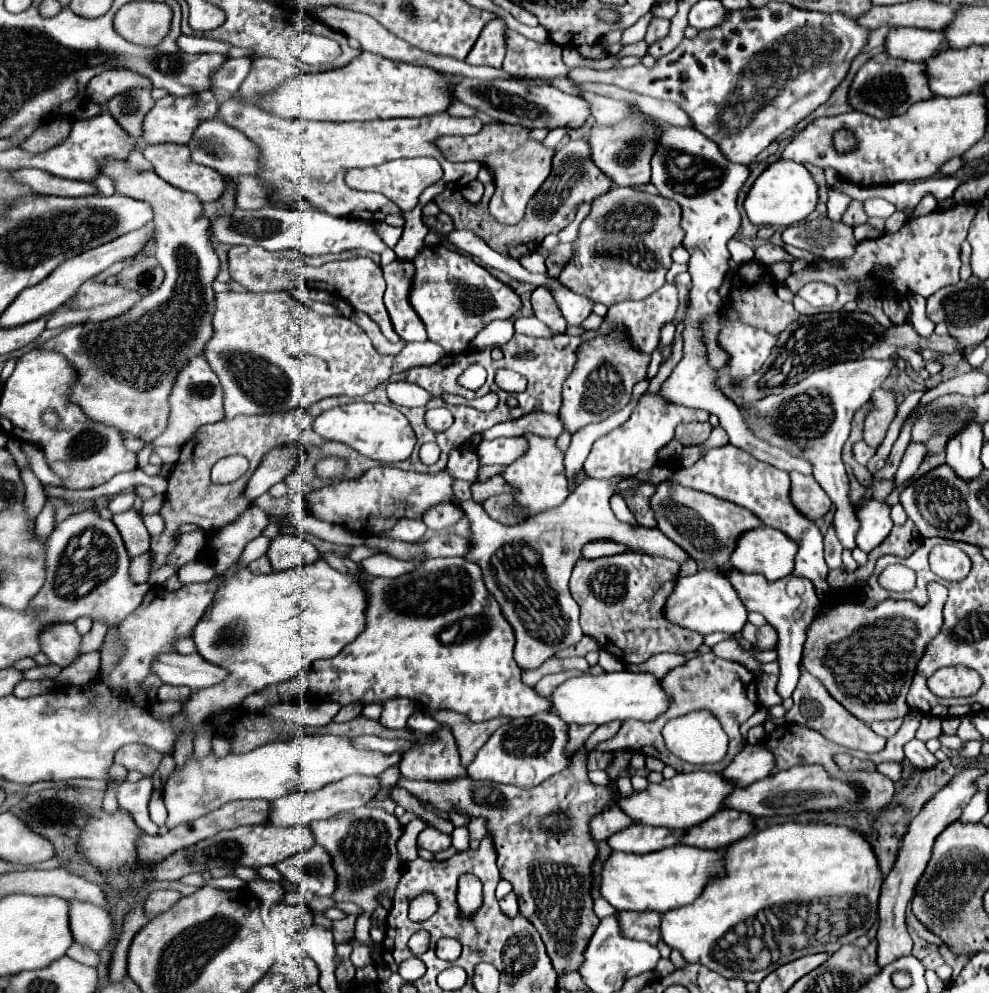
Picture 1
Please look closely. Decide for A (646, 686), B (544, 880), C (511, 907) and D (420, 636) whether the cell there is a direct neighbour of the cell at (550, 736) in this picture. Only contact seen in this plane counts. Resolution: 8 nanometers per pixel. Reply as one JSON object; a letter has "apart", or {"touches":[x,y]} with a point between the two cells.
{"A":{"touches":[559,717]},"B":{"touches":[517,785]},"C":"apart","D":{"touches":[531,715]}}

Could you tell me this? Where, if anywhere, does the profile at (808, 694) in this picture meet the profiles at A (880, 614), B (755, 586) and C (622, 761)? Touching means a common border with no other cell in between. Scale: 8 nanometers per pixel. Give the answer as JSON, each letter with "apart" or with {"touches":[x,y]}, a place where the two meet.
{"A":{"touches":[833,697]},"B":{"touches":[796,682]},"C":"apart"}

